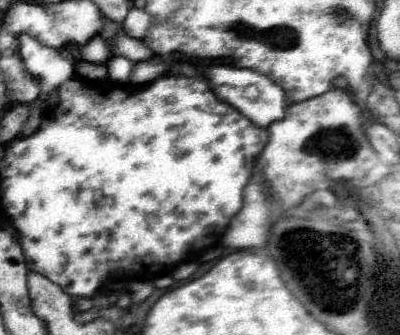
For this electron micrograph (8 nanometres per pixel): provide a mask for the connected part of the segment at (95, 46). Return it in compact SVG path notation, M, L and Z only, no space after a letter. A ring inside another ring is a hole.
M94 36L94 38L80 50L80 54L82 54L82 60L94 62L94 64L104 64L104 62L108 60L108 56L110 56L108 46L106 46L106 42L104 42L100 36Z

